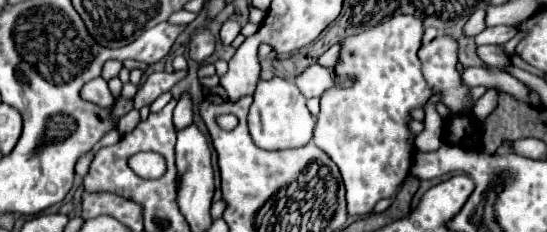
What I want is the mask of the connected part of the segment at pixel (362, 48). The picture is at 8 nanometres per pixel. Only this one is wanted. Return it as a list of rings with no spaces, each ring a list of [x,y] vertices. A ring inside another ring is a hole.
[[[392,16],[374,28],[342,40],[336,72],[340,78],[356,78],[356,84],[324,94],[314,128],[314,144],[340,168],[346,186],[348,216],[370,214],[372,206],[382,198],[392,198],[408,176],[414,154],[408,112],[422,108],[432,96],[418,60],[422,34],[424,26],[420,18]]]

